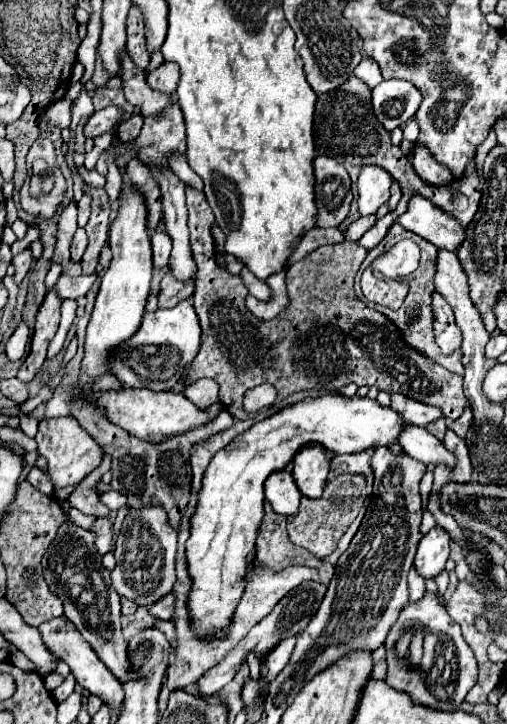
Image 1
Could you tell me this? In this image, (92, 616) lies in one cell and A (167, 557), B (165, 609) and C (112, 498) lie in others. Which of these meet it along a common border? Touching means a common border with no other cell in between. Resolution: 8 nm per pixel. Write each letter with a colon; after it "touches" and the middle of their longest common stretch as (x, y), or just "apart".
A: touches (114, 586)
B: apart
C: apart

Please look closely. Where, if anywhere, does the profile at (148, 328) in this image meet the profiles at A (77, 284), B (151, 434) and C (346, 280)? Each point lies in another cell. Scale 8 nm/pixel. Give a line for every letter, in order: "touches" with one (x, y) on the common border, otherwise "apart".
A: apart
B: touches (149, 389)
C: touches (200, 329)

